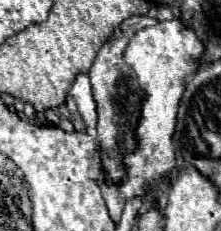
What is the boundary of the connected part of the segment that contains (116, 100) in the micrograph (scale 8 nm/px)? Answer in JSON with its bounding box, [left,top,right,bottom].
[89,16,157,182]

